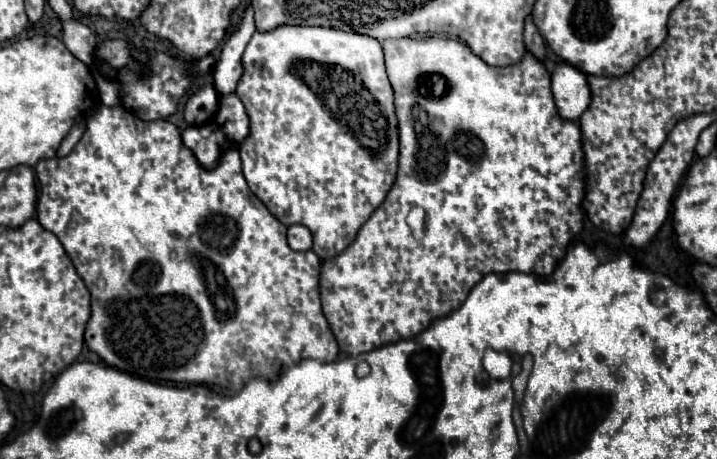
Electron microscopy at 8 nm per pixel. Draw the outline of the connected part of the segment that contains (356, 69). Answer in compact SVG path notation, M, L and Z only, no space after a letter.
M283 25L275 27L273 31L261 33L255 31L251 41L245 47L243 53L243 67L245 73L237 85L237 97L243 101L245 111L249 115L249 135L241 143L241 161L243 161L243 175L251 187L251 191L265 203L265 207L283 223L303 223L309 227L313 235L313 251L321 259L329 259L339 255L347 245L355 241L355 235L359 227L371 217L371 213L383 203L387 197L395 173L397 173L397 157L399 157L399 139L397 139L397 117L393 115L393 89L385 73L383 65L383 49L381 43L373 37L359 35L359 33L347 33L339 29L327 29L327 27L303 27L303 25Z

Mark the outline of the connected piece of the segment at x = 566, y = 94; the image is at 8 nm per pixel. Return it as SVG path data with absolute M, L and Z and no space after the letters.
M557 63L551 81L559 117L565 121L577 121L591 101L591 89L585 73L569 63Z

